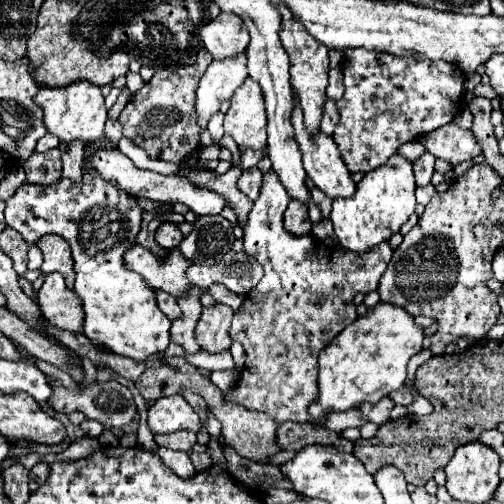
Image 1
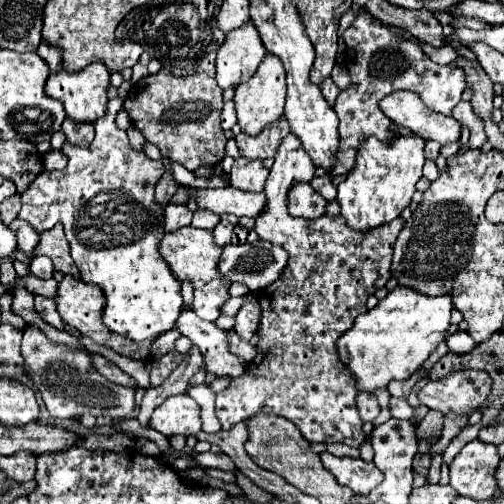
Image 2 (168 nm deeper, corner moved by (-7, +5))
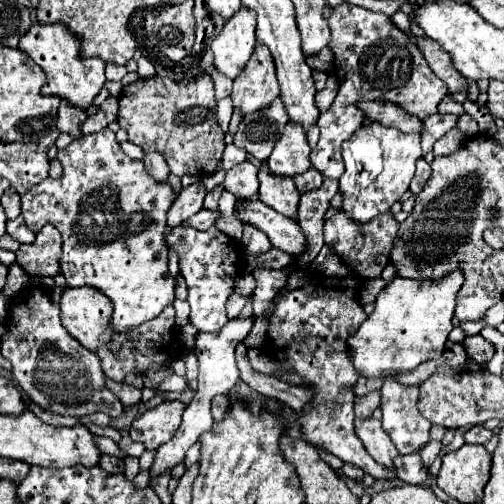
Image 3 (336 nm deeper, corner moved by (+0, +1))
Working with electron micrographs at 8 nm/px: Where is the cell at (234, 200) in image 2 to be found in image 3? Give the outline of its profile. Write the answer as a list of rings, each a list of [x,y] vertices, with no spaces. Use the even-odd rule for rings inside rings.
[[[240,201],[236,207],[238,219],[242,223],[250,223],[262,229],[268,235],[272,247],[290,253],[294,257],[306,253],[306,237],[298,221],[276,213],[272,207],[266,207],[260,201]]]

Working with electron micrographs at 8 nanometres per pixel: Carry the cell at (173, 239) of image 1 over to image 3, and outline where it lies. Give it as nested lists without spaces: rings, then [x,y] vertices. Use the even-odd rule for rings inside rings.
[[[200,181],[190,187],[182,187],[174,205],[168,211],[168,227],[178,227],[178,225],[182,225],[184,219],[198,213],[202,209],[204,197],[206,197],[206,189]]]

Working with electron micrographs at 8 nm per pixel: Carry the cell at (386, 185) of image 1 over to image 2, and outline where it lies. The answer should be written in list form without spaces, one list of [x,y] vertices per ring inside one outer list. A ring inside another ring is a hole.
[[[413,135],[401,137],[393,145],[383,145],[375,137],[369,137],[359,147],[355,169],[337,187],[337,201],[341,205],[341,215],[345,217],[347,227],[355,231],[371,231],[375,227],[391,223],[403,213],[403,209],[411,205],[413,193],[417,191],[415,183],[423,177],[423,145],[425,141]]]

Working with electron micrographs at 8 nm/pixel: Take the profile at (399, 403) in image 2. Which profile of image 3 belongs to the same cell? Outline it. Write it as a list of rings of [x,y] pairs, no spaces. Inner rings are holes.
[[[388,377],[384,379],[384,387],[380,389],[382,393],[382,425],[384,425],[384,431],[390,435],[390,439],[394,441],[396,449],[400,451],[400,455],[410,455],[410,453],[416,453],[420,451],[428,441],[430,441],[430,427],[432,423],[422,417],[422,413],[418,411],[418,387],[410,387],[410,385],[402,385],[398,383],[396,379]]]

